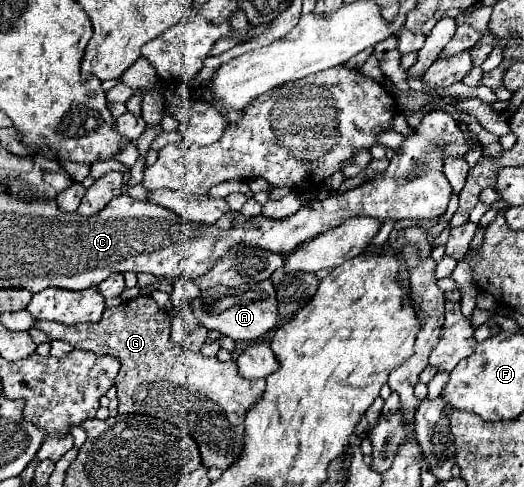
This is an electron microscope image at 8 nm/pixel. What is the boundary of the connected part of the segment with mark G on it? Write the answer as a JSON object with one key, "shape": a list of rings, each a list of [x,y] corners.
{"shape":[[[141,295],[129,305],[119,305],[113,309],[105,309],[103,319],[99,323],[80,323],[67,326],[63,323],[43,323],[37,321],[37,327],[45,331],[53,339],[63,339],[77,349],[92,351],[98,355],[113,355],[121,361],[119,375],[115,379],[117,387],[117,399],[119,399],[119,413],[143,413],[151,417],[159,417],[163,421],[169,421],[199,445],[201,453],[201,463],[209,467],[217,467],[225,471],[231,467],[239,455],[243,453],[243,435],[245,435],[245,413],[261,399],[265,391],[265,381],[247,381],[237,373],[237,363],[235,361],[225,361],[221,363],[217,357],[205,357],[201,353],[187,351],[175,343],[169,341],[171,335],[171,319],[169,313],[163,311],[149,295]]]}

